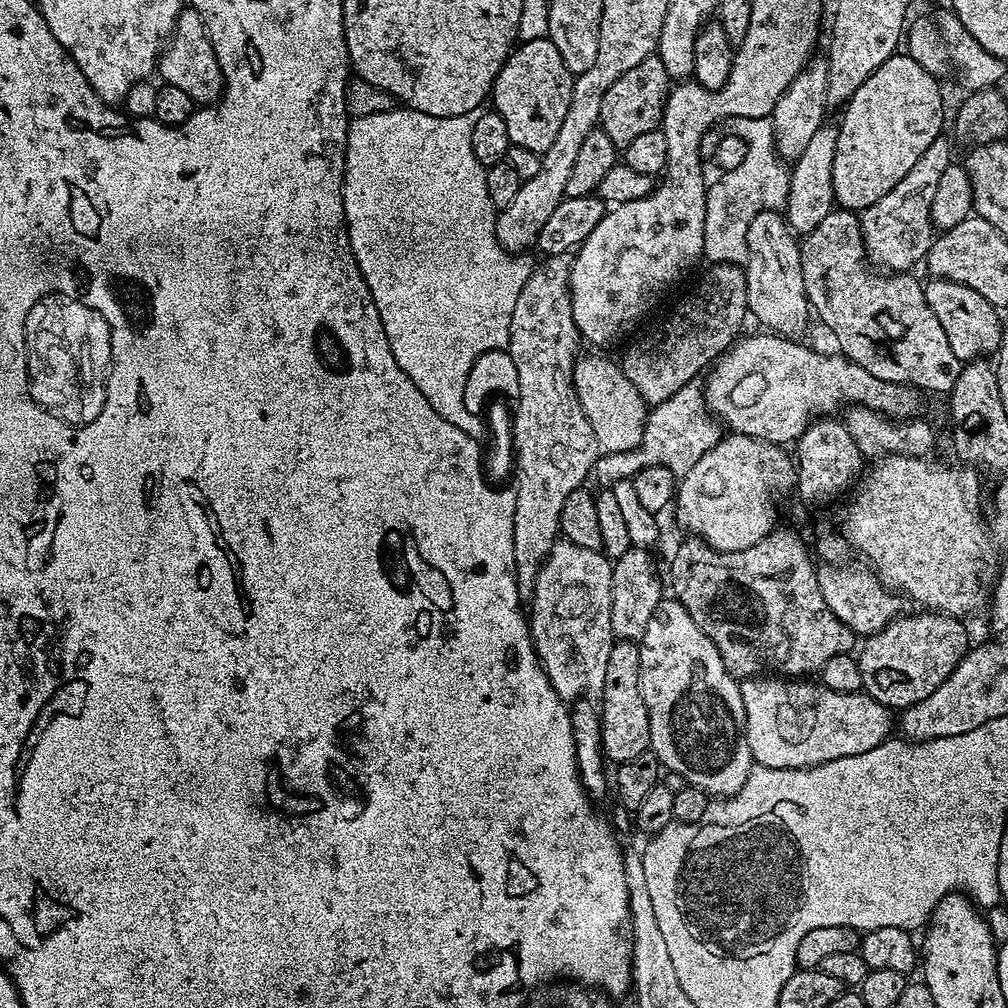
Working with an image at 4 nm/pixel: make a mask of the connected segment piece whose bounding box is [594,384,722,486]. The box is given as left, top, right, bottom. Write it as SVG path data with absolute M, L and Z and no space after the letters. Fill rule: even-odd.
M687 384L666 402L655 405L654 418L644 421L644 433L639 446L634 450L601 455L594 465L594 476L604 486L608 486L613 480L631 478L646 466L655 464L666 466L678 478L686 475L694 462L698 462L698 458L702 458L702 454L706 454L722 438L721 425L704 403L703 391L692 392L693 390L693 385Z

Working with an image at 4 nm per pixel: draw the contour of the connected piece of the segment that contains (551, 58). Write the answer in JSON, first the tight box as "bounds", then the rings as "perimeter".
{"bounds":[490,40,573,154],"perimeter":[[[526,40],[513,47],[493,80],[490,93],[491,107],[506,126],[509,145],[517,144],[543,154],[553,144],[562,127],[562,118],[570,110],[573,79],[573,73],[568,71],[551,40]]]}

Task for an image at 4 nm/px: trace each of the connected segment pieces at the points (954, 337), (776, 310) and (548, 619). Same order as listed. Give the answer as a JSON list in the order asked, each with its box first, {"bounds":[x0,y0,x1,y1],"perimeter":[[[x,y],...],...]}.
[{"bounds":[924,278,1000,362],"perimeter":[[[932,278],[924,284],[926,302],[930,302],[930,310],[942,325],[946,339],[950,341],[950,350],[962,362],[971,362],[977,358],[988,358],[1000,347],[1000,316],[997,305],[986,302],[978,290],[970,290],[970,286],[962,286],[953,280]]]},{"bounds":[744,208,810,339],"perimeter":[[[763,208],[750,220],[746,232],[748,256],[744,263],[747,278],[747,304],[749,313],[762,322],[769,331],[788,339],[801,339],[808,326],[810,305],[805,294],[805,280],[802,278],[800,244],[788,227],[787,219],[773,208]]]},{"bounds":[530,538,614,702],"perimeter":[[[563,538],[553,543],[548,556],[540,563],[530,597],[530,631],[532,642],[536,646],[536,656],[548,675],[550,686],[554,686],[560,699],[565,702],[573,702],[579,696],[589,696],[590,699],[599,701],[604,695],[606,662],[614,643],[611,628],[612,567],[613,561],[603,551],[574,546]]]}]

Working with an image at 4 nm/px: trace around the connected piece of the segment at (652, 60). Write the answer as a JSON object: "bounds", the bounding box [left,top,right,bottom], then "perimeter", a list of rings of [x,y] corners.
{"bounds":[599,54,670,146],"perimeter":[[[656,54],[647,56],[638,66],[626,70],[610,90],[606,90],[606,98],[602,98],[602,114],[599,127],[617,146],[629,144],[641,134],[660,128],[664,118],[664,107],[668,101],[670,77],[666,66]]]}

